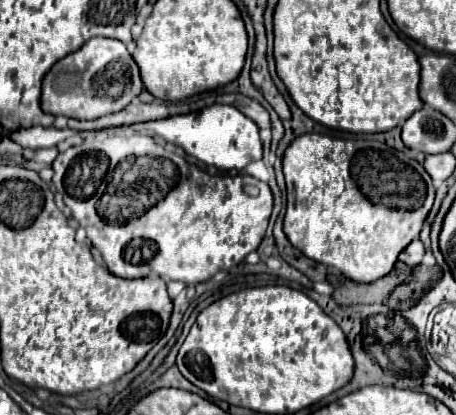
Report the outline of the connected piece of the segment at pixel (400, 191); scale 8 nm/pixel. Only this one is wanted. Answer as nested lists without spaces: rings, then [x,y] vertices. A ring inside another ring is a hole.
[[[305,133],[287,147],[283,173],[289,185],[283,229],[291,245],[305,257],[331,265],[357,283],[373,283],[395,267],[399,253],[419,237],[435,201],[435,187],[425,167],[407,153],[377,141]]]

